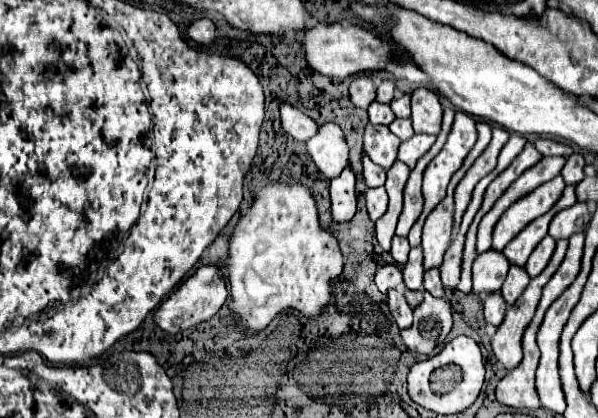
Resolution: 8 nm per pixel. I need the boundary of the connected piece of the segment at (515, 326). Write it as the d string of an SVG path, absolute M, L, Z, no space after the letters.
M557 240L555 252L553 252L551 260L549 260L547 268L545 268L539 276L535 276L535 280L529 282L529 286L527 286L525 292L517 298L517 302L507 308L505 318L503 318L503 324L499 324L499 328L497 328L497 332L495 332L493 340L491 340L491 348L493 348L495 358L497 358L507 370L515 368L515 366L521 362L521 358L523 358L523 352L521 352L521 336L523 336L527 324L531 322L531 318L533 318L533 314L535 314L537 302L539 302L539 298L541 298L541 288L547 284L547 280L549 280L549 278L555 274L555 270L559 268L559 264L561 264L561 260L563 260L563 256L565 256L565 250L567 250L567 240Z

